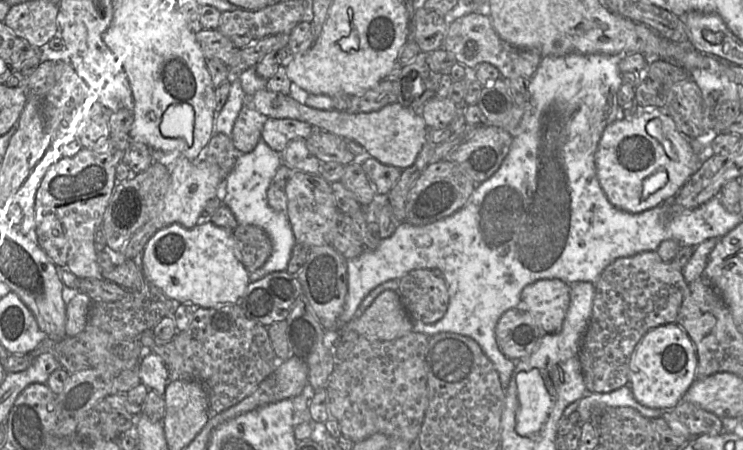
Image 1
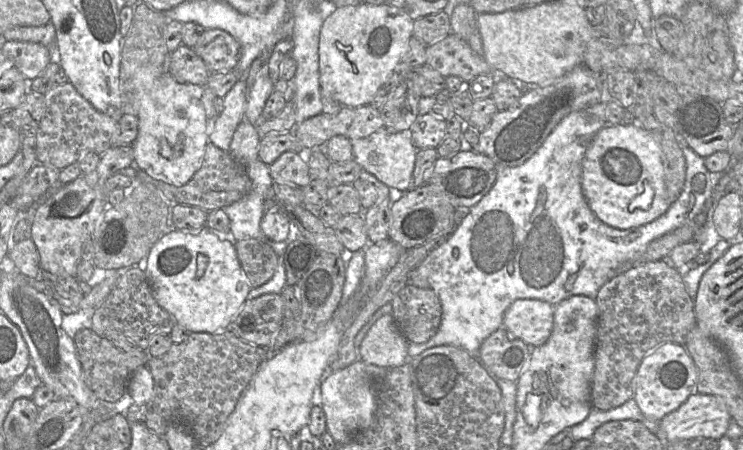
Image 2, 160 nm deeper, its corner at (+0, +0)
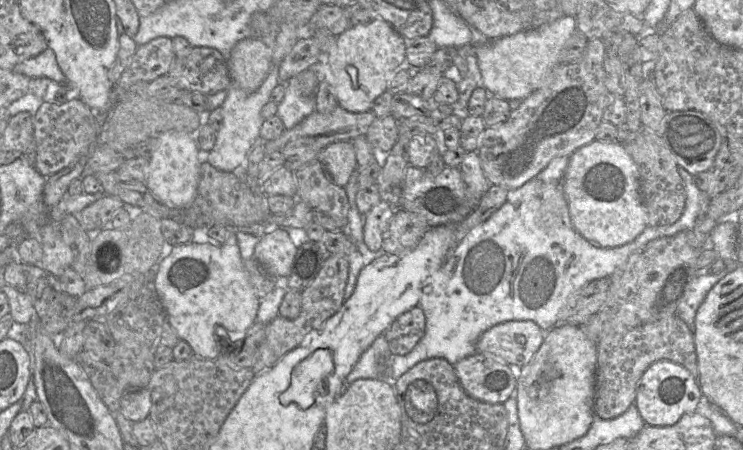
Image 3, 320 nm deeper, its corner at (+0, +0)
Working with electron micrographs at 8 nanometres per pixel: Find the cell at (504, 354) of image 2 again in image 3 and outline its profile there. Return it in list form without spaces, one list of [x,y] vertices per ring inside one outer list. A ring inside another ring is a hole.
[[[474,352],[454,365],[465,392],[472,398],[504,404],[516,392],[512,366]]]

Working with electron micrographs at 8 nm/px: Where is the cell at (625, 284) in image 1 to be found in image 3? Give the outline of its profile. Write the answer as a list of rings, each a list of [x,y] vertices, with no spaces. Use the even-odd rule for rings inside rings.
[[[673,314],[662,319],[659,319],[652,323],[642,324],[631,329],[628,329],[625,333],[614,338],[613,341],[604,341],[600,340],[597,348],[597,370],[596,370],[596,381],[595,381],[595,398],[594,398],[594,411],[595,416],[599,416],[602,419],[614,419],[625,413],[629,407],[635,403],[637,386],[638,383],[644,374],[644,372],[648,369],[650,365],[659,361],[659,360],[670,360],[674,363],[682,365],[685,367],[696,379],[699,378],[699,369],[698,369],[698,359],[696,354],[696,347],[694,342],[694,334],[693,330],[690,326],[688,326],[677,314]]]

